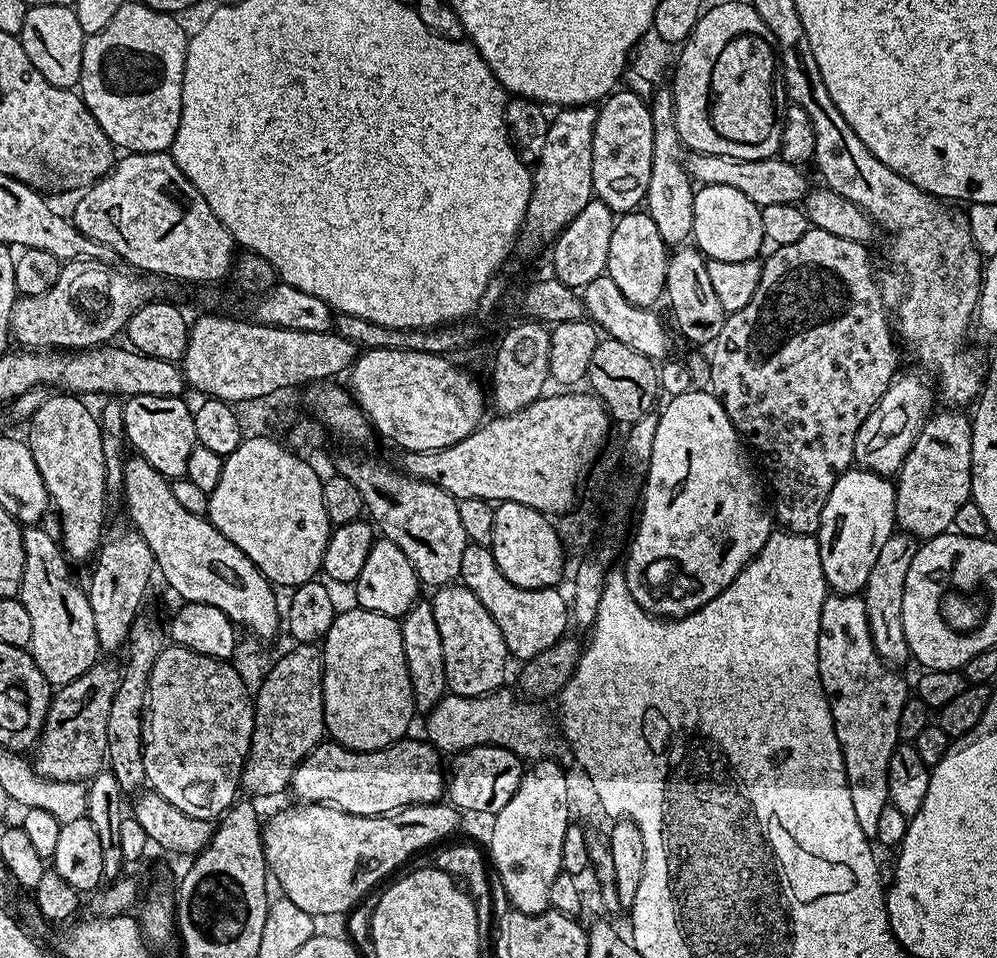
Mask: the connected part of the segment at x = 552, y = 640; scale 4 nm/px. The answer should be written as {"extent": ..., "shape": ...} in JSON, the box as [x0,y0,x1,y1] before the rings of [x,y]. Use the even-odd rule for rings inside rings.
{"extent":[459,543,570,662],"shape":[[[468,543],[462,553],[462,570],[459,583],[486,606],[494,626],[502,630],[502,638],[508,647],[508,655],[513,661],[523,662],[550,650],[570,628],[570,604],[560,593],[559,587],[523,589],[506,578],[494,560],[494,554],[487,544]]]}

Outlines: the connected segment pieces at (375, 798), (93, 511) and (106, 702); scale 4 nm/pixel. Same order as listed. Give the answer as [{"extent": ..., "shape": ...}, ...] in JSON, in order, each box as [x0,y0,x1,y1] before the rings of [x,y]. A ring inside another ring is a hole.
[{"extent":[290,738,446,816],"shape":[[[405,738],[398,740],[396,743],[379,748],[373,752],[351,752],[348,748],[342,747],[335,742],[321,742],[317,744],[316,749],[299,764],[292,775],[290,792],[296,795],[295,799],[300,802],[309,804],[331,804],[334,808],[340,808],[343,812],[350,814],[358,814],[359,816],[381,816],[383,812],[395,812],[398,808],[405,808],[411,804],[434,804],[437,803],[445,795],[446,792],[446,772],[440,769],[441,753],[429,743],[427,739],[412,740],[413,738]]]},{"extent":[26,394,106,562],"shape":[[[52,394],[33,414],[26,435],[28,449],[34,454],[34,462],[38,462],[38,474],[42,474],[51,507],[60,515],[58,536],[64,555],[72,562],[91,561],[106,532],[100,422],[97,413],[92,413],[80,400],[83,399],[76,394]]]},{"extent":[34,662,120,782],"shape":[[[97,662],[86,674],[74,678],[74,682],[61,684],[53,691],[44,730],[34,748],[38,775],[58,782],[87,782],[101,772],[108,755],[106,721],[110,718],[110,702],[114,702],[120,674],[117,665],[115,668],[112,664]]]}]

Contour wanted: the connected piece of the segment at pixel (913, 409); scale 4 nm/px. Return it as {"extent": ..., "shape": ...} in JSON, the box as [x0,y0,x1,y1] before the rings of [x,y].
{"extent":[852,374,934,478],"shape":[[[900,374],[893,379],[892,385],[886,390],[886,394],[882,394],[882,398],[874,406],[866,422],[862,422],[856,435],[852,459],[859,467],[867,468],[869,472],[876,472],[880,476],[889,478],[899,473],[906,454],[910,454],[922,430],[925,419],[933,415],[934,388],[931,383],[929,384],[920,376]]]}

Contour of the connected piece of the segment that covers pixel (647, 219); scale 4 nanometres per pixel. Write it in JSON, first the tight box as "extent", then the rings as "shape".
{"extent":[606,211,669,308],"shape":[[[647,211],[626,212],[615,217],[606,275],[614,278],[614,283],[618,285],[618,290],[622,290],[626,302],[634,302],[634,306],[652,308],[659,300],[661,303],[664,296],[669,255],[669,245],[665,244],[662,236],[658,234],[658,227]]]}

